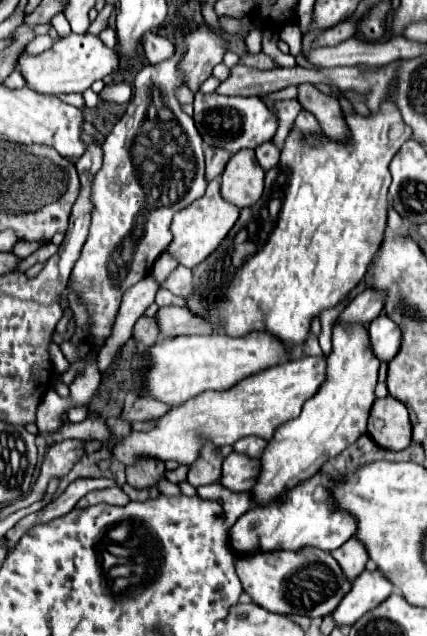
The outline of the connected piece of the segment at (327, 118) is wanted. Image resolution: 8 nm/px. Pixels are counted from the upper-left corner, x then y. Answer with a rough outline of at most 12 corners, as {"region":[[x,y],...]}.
{"region":[[301,84],[299,104],[315,112],[329,138],[345,140],[349,128],[339,100]]}

